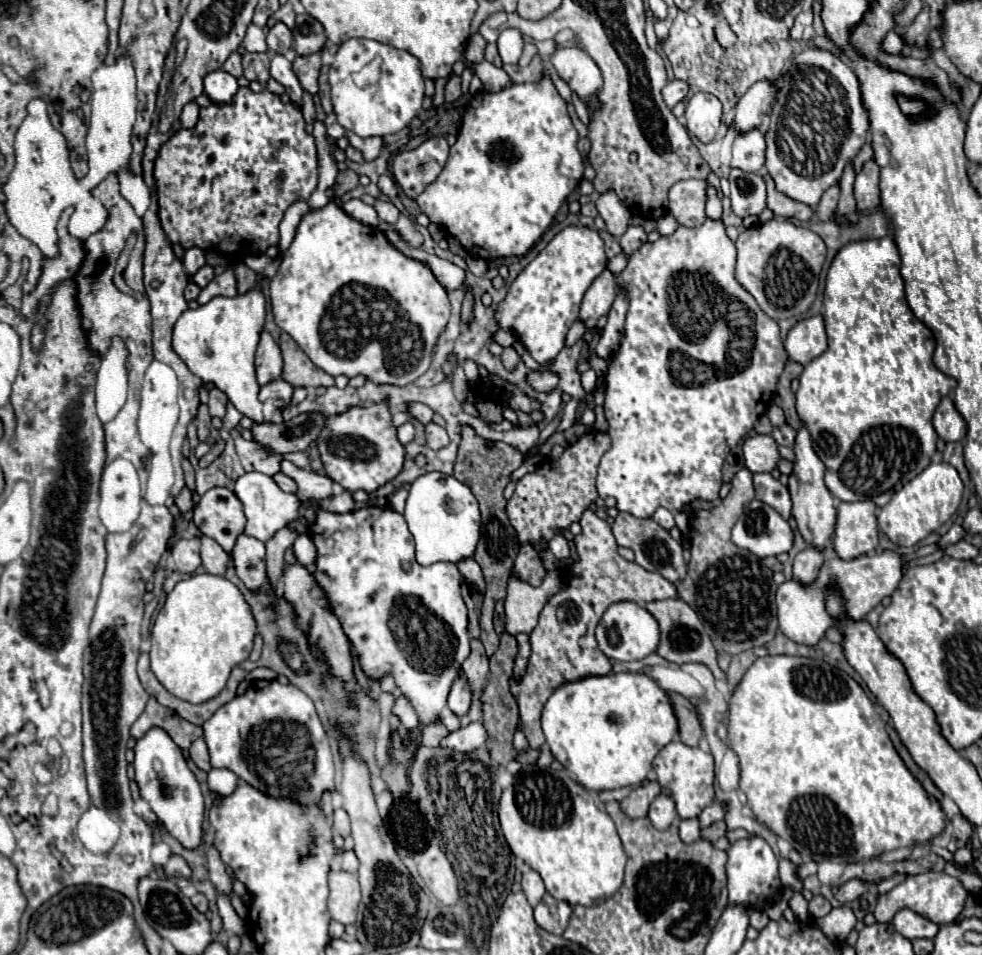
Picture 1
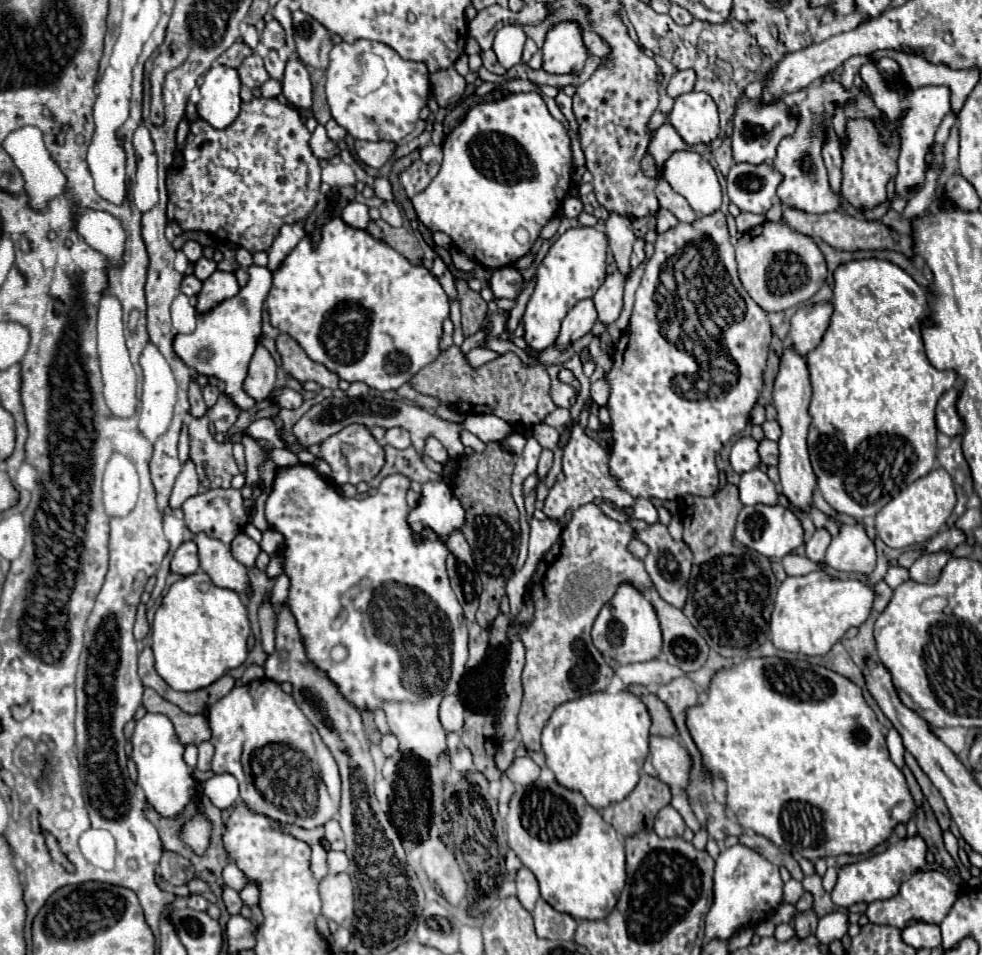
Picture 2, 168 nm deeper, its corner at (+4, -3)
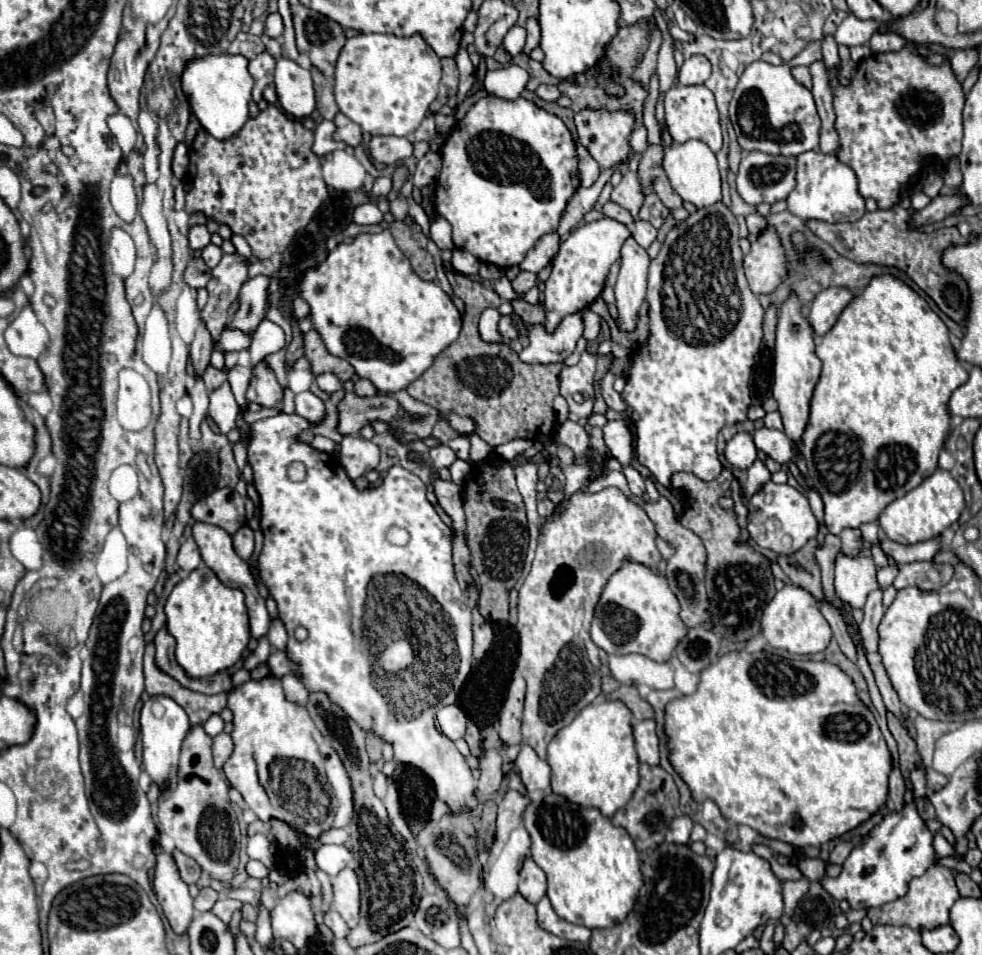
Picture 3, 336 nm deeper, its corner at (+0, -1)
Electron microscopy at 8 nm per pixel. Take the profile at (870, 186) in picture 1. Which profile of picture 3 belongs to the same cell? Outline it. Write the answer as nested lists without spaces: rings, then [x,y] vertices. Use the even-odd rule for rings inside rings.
[[[907,44],[899,52],[873,54],[861,60],[851,86],[839,86],[833,90],[833,106],[837,116],[835,128],[841,144],[837,158],[857,174],[859,194],[863,198],[873,198],[879,208],[891,208],[899,202],[901,186],[925,166],[923,158],[943,164],[951,156],[957,156],[963,140],[963,104],[965,96],[949,66],[949,60],[945,60],[941,66],[929,66],[923,58],[913,54],[913,44]]]

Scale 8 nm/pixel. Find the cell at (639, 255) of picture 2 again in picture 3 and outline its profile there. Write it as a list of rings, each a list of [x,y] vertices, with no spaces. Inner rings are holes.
[[[637,220],[637,222],[633,224],[633,238],[637,240],[637,244],[639,244],[639,246],[649,248],[649,246],[651,246],[651,242],[657,238],[657,230],[655,230],[655,226],[653,226],[653,224]]]

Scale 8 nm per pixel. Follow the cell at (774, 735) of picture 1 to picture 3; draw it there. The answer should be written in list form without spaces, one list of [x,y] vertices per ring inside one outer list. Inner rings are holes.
[[[745,650],[729,652],[701,672],[697,692],[693,692],[691,696],[671,700],[667,704],[665,730],[669,734],[669,750],[671,750],[669,760],[671,760],[673,768],[683,776],[683,780],[689,784],[693,798],[697,802],[703,802],[705,798],[715,800],[715,804],[721,808],[721,812],[727,820],[735,820],[737,824],[747,824],[747,826],[759,830],[759,834],[765,838],[781,840],[795,848],[807,848],[807,846],[819,848],[821,844],[841,838],[849,830],[867,822],[873,814],[879,812],[881,806],[887,804],[891,754],[887,750],[885,738],[877,726],[875,716],[857,696],[853,680],[841,668],[837,668],[833,664],[813,662],[813,660],[789,660],[789,658],[783,658],[777,654],[769,654],[769,652],[755,652],[755,654],[747,654]]]

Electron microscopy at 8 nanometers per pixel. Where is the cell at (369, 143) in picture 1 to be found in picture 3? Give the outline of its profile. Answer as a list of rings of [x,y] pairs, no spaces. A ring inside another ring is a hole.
[[[375,136],[369,142],[369,154],[381,164],[395,164],[413,154],[413,144],[399,136]]]

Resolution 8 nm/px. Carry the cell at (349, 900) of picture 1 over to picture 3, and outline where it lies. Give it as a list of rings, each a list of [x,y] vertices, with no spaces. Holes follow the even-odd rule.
[[[343,868],[333,878],[333,908],[343,916],[349,928],[357,926],[359,920],[359,884],[351,868]]]

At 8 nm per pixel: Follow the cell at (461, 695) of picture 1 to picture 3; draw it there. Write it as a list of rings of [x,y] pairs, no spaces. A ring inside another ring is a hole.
[[[455,704],[451,706],[443,706],[437,712],[437,728],[451,740],[463,738],[465,736],[465,728],[467,728],[467,718],[463,714],[463,710]]]

